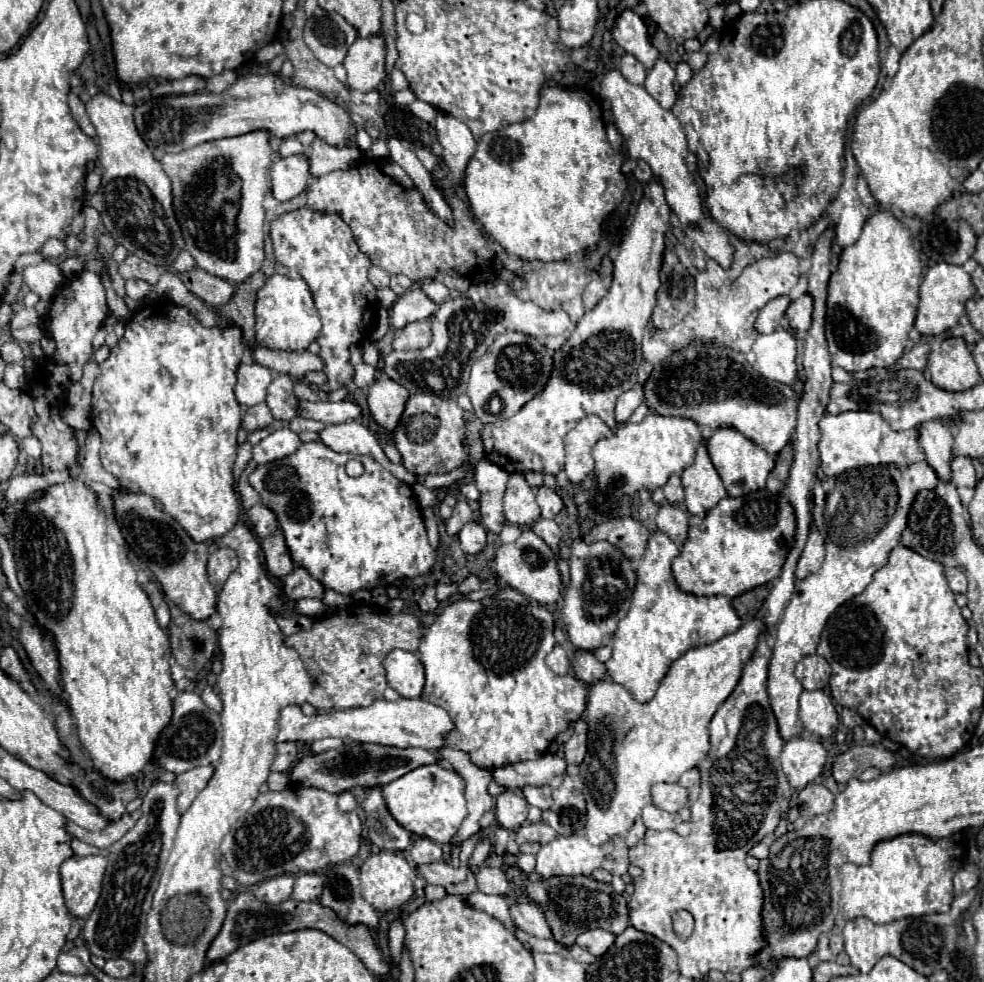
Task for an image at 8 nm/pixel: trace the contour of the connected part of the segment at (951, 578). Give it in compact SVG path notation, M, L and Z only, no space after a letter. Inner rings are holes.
M946 568L946 580L948 580L948 584L950 584L954 594L966 594L968 582L966 582L966 576L962 574L962 570L958 570L958 568Z

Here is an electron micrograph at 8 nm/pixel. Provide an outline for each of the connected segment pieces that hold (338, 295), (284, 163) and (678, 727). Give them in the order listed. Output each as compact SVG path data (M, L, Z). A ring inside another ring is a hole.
M300 208L286 212L278 216L270 224L270 238L274 246L274 256L276 260L286 266L288 270L298 270L300 276L306 280L314 304L318 308L318 314L322 318L322 332L318 336L320 344L320 358L324 362L324 374L328 376L326 384L318 386L324 392L338 390L346 384L352 382L354 368L350 364L350 346L358 344L364 340L366 328L362 312L352 318L352 300L354 308L358 306L360 310L368 310L374 306L376 300L376 288L368 280L368 268L372 266L370 258L358 248L354 234L350 226L338 216L338 214L328 214L328 212L316 212L310 208ZM358 322L360 326L352 326Z
M304 154L278 158L272 164L272 194L276 200L286 202L306 190L310 180L310 164Z
M758 618L746 622L738 632L728 634L718 642L688 650L670 666L654 698L644 704L636 702L624 686L612 680L600 680L590 686L584 716L590 730L588 754L580 764L580 778L586 786L586 826L582 828L582 834L588 838L590 844L606 844L612 842L614 836L626 836L632 824L642 816L642 808L652 804L650 788L654 784L678 782L686 770L696 768L706 758L710 750L708 724L718 706L738 684L742 666L754 652L754 642L758 642Z

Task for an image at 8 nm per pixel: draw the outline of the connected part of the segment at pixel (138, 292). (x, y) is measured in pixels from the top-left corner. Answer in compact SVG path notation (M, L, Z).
M126 280L126 294L132 300L142 300L150 292L150 284L144 280Z

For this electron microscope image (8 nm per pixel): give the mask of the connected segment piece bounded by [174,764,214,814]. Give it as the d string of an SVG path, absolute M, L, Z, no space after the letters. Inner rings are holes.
M200 766L200 768L192 768L184 774L178 774L176 776L176 786L180 790L180 796L178 796L178 812L186 812L188 806L192 804L192 800L198 796L198 792L208 784L208 780L212 778L214 774L214 766Z

